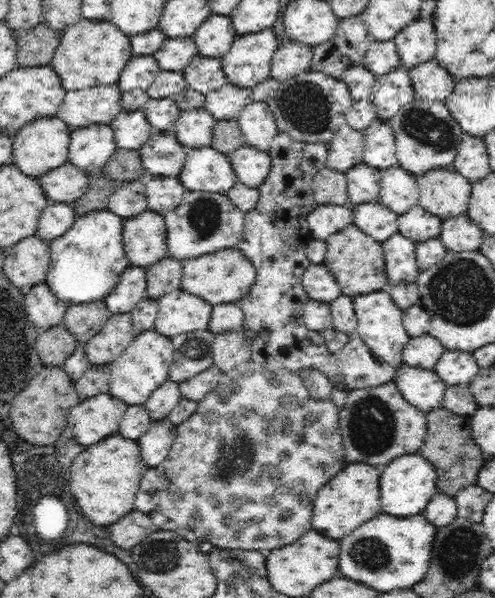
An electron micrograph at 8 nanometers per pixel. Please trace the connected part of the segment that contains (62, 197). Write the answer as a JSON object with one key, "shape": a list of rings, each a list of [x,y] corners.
{"shape":[[[69,162],[50,170],[38,179],[50,204],[72,203],[89,188],[88,172]]]}

